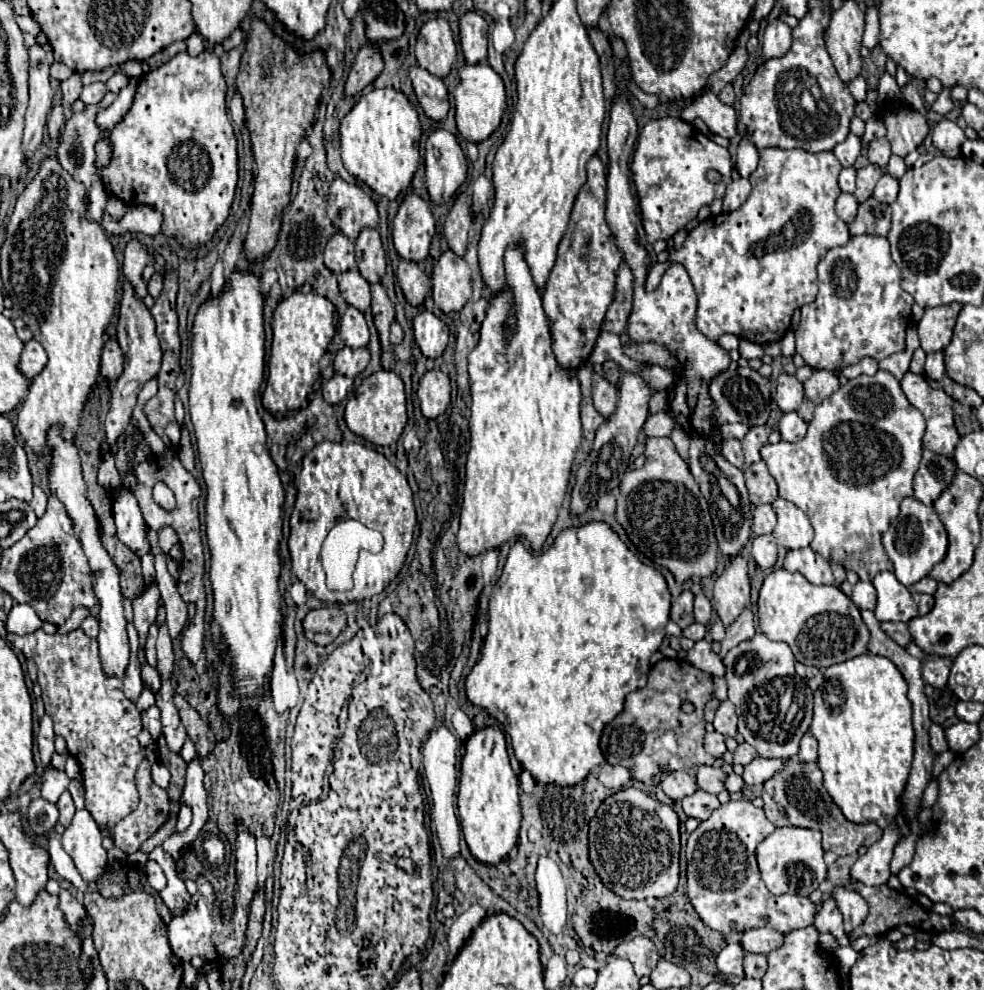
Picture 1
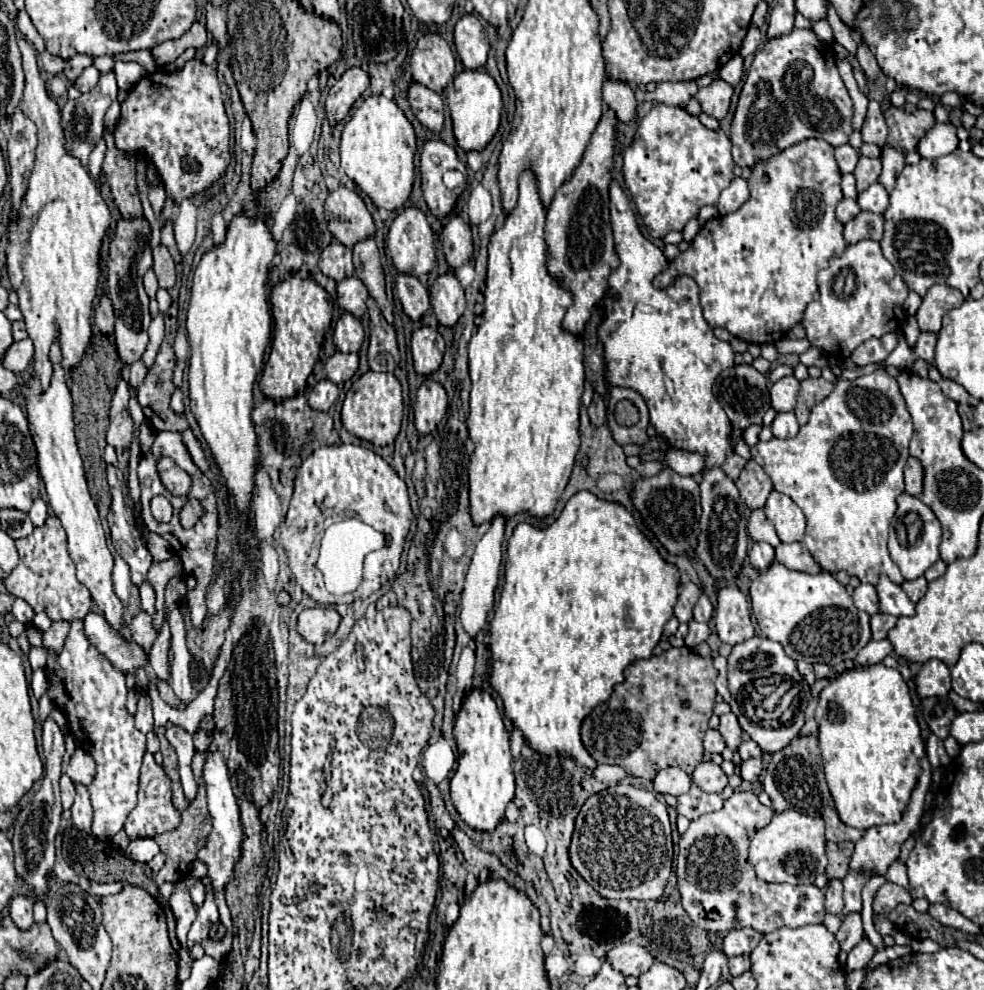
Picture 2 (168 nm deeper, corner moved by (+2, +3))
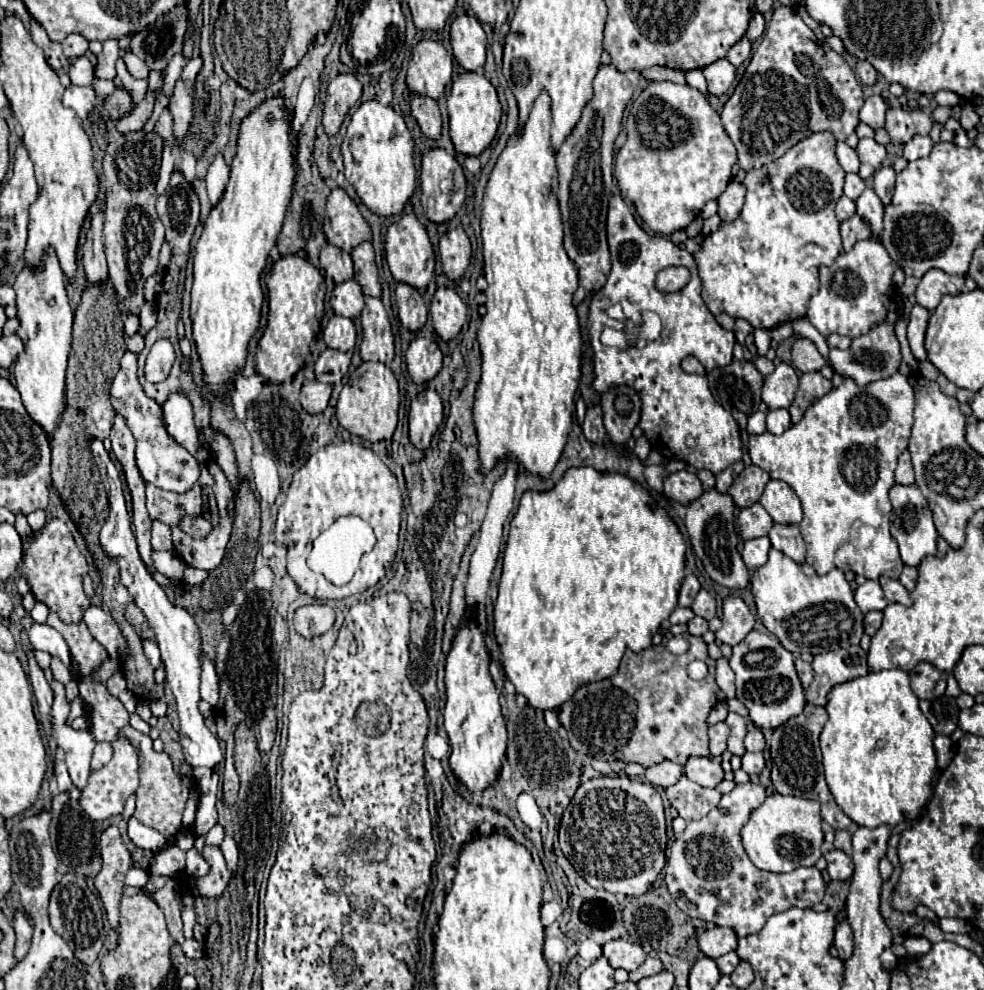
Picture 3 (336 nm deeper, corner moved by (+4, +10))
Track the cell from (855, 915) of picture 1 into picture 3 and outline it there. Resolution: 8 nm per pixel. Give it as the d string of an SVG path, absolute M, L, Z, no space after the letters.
M846 919L836 927L834 947L838 949L842 961L846 961L848 955L852 955L852 949L854 949L854 931L852 931L852 927L850 927L850 923Z

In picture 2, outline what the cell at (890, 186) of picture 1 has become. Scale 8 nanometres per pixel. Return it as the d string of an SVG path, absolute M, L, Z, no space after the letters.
M876 182L858 196L858 206L860 206L860 210L884 214L888 208L888 192L884 190L884 186L880 186Z

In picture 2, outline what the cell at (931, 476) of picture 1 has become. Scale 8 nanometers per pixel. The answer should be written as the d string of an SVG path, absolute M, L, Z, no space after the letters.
M908 458L906 460L906 466L904 466L906 492L912 494L912 496L920 496L922 494L922 478L924 478L922 464L916 458Z

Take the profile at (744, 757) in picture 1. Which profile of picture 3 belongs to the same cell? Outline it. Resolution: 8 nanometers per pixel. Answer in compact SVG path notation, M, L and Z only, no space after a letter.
M750 731L748 735L746 735L746 739L744 739L744 747L746 747L746 751L764 751L764 735L762 735L762 731Z

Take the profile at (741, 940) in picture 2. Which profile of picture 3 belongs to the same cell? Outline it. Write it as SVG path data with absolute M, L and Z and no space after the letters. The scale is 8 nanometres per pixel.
M712 927L698 937L700 951L712 959L734 951L736 945L738 945L738 935L730 927Z

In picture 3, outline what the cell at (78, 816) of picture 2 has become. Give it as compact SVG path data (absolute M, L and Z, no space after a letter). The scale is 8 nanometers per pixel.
M52 681L50 687L54 691L54 705L52 705L54 737L66 753L66 765L68 765L68 773L72 777L72 783L76 785L76 789L82 791L88 783L86 781L90 775L88 763L90 763L90 755L92 755L96 741L92 739L92 733L88 729L76 731L66 723L70 713L70 703L66 701L64 685L58 681Z

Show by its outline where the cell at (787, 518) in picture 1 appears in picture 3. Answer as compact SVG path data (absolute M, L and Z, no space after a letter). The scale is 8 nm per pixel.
M770 479L760 497L760 505L780 525L798 525L802 521L800 499L784 481Z

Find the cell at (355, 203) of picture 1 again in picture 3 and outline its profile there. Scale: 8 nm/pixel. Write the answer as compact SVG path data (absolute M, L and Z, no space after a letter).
M340 187L332 189L332 193L328 195L324 233L328 237L328 243L344 251L352 251L356 245L372 239L368 221L362 217L354 199L348 197L348 193Z

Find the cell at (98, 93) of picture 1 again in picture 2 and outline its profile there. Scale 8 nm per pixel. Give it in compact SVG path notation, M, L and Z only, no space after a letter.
M88 66L88 68L76 78L74 86L76 86L80 92L90 92L90 90L96 86L98 78L100 78L100 72L98 72L94 66Z

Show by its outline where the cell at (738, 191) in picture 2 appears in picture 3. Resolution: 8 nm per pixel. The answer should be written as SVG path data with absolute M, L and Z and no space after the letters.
M738 181L728 183L726 191L718 197L718 215L722 217L722 221L732 221L740 215L744 195L746 195L744 183L738 183Z

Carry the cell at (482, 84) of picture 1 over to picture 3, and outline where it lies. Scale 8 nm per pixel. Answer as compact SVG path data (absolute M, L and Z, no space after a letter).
M464 71L452 83L446 103L448 103L448 117L450 117L450 137L456 151L464 155L480 155L492 143L500 125L502 105L498 101L494 85L482 73Z

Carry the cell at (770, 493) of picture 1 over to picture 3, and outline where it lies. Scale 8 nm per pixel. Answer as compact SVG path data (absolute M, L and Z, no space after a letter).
M748 465L734 479L734 483L732 483L728 493L732 495L736 507L740 507L740 509L750 507L760 499L760 495L762 495L762 491L764 491L768 481L770 481L770 475L764 469L760 469L756 465Z

